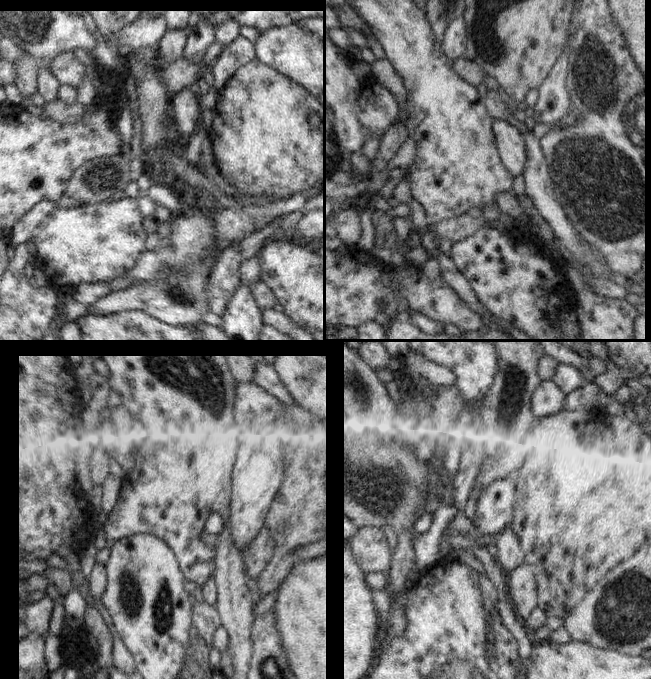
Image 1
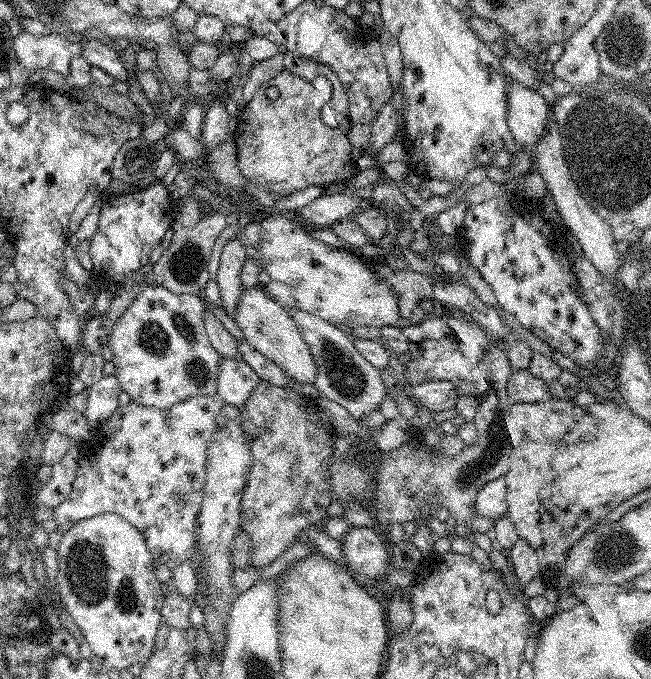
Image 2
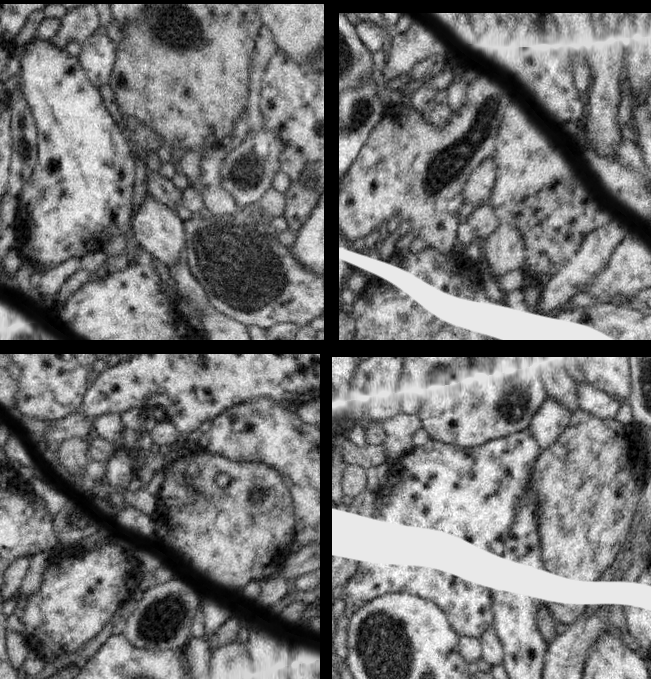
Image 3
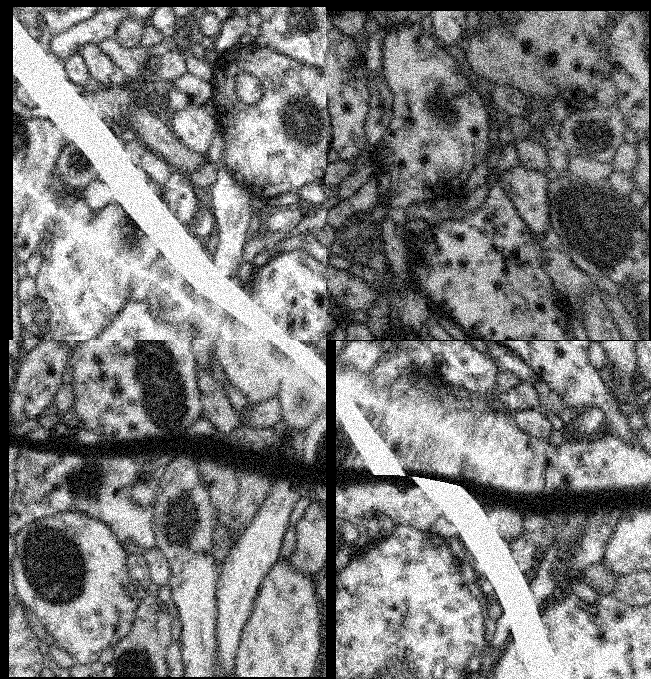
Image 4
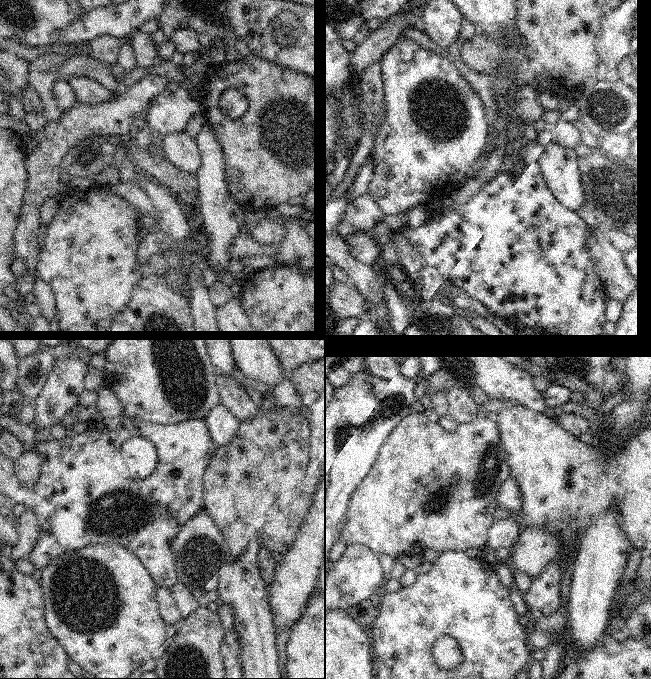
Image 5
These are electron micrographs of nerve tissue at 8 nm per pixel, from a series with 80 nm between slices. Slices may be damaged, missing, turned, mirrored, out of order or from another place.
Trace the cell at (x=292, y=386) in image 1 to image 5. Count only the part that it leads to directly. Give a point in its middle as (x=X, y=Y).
(x=252, y=353)

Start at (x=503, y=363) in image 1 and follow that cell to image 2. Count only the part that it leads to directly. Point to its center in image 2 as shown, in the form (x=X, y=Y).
(x=408, y=476)

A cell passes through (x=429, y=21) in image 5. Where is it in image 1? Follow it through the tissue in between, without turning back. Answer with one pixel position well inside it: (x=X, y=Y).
(x=454, y=44)

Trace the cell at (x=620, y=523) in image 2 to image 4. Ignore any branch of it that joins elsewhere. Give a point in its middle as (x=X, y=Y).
(x=635, y=545)

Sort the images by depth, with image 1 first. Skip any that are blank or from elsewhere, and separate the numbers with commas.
1, 2, 3, 4, 5

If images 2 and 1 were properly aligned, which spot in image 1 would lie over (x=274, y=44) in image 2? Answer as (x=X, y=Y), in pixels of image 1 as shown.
(x=238, y=27)

